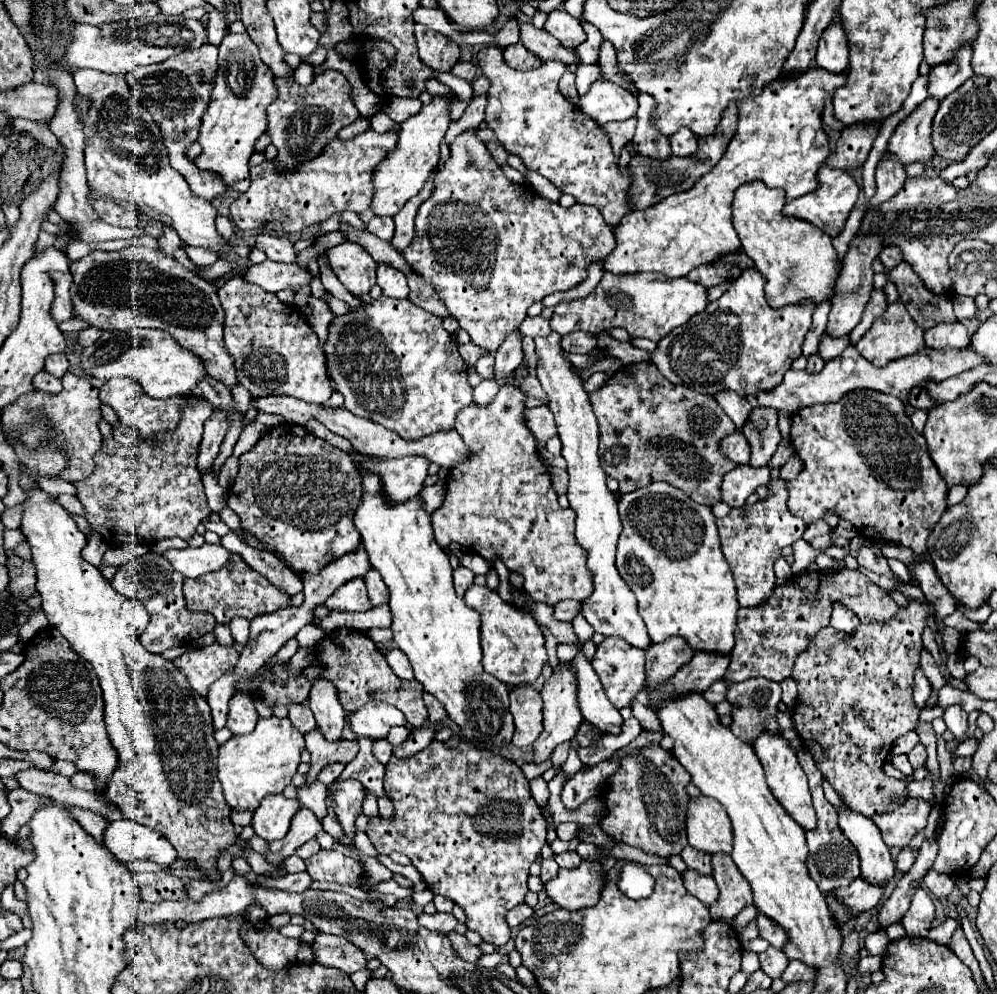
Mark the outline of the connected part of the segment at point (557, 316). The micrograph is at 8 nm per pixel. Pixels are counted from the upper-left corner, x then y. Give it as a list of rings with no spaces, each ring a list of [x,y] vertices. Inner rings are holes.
[[[605,273],[595,291],[571,303],[559,303],[551,317],[551,329],[559,335],[573,331],[601,333],[605,329],[623,327],[631,339],[647,337],[651,341],[661,341],[675,327],[685,325],[693,315],[701,313],[709,305],[707,289],[687,277],[669,279],[659,273],[641,273],[641,275],[613,275]]]

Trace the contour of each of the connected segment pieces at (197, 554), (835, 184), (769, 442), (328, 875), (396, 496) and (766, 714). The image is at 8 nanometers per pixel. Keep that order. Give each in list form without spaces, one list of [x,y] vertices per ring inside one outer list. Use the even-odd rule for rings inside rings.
[[[201,545],[199,549],[187,547],[187,549],[171,549],[163,553],[171,565],[175,565],[175,569],[179,569],[179,573],[183,573],[183,577],[195,579],[201,577],[205,573],[211,571],[219,571],[223,567],[229,565],[231,561],[231,553],[223,547],[223,545]]]
[[[825,165],[817,171],[817,181],[819,181],[819,187],[815,189],[815,193],[807,193],[799,197],[799,201],[787,201],[783,207],[783,215],[809,221],[819,229],[823,229],[829,237],[837,237],[843,231],[843,225],[859,197],[859,187],[851,175],[839,173],[839,169],[827,169]]]
[[[753,409],[747,425],[743,427],[743,435],[751,445],[751,467],[763,467],[763,455],[773,455],[781,441],[781,433],[777,429],[777,411],[775,409]]]
[[[321,849],[317,855],[307,859],[305,863],[307,863],[307,873],[317,881],[333,881],[341,885],[361,887],[359,885],[359,877],[361,877],[359,861],[343,855],[337,849],[331,849],[331,851]]]
[[[363,457],[361,465],[365,471],[379,475],[381,493],[391,503],[405,503],[419,495],[423,489],[425,473],[429,461],[423,457],[403,457],[403,459],[369,459]]]
[[[747,679],[743,683],[729,683],[727,697],[725,697],[733,711],[731,711],[731,731],[745,743],[753,743],[763,733],[777,733],[777,707],[781,701],[781,685],[767,681],[767,679]]]

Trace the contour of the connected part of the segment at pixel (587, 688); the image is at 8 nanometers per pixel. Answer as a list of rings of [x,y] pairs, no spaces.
[[[579,653],[573,661],[575,665],[575,675],[579,677],[579,709],[585,721],[589,721],[591,725],[595,725],[601,733],[613,733],[619,735],[621,733],[621,725],[623,725],[623,717],[619,715],[619,711],[607,701],[603,685],[597,677],[597,673],[593,671],[591,663],[585,659],[583,653]]]

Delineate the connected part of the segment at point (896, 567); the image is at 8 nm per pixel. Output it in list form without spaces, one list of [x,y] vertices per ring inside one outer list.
[[[889,559],[889,567],[891,567],[891,571],[893,571],[895,575],[901,577],[901,581],[919,586],[917,581],[909,577],[909,571],[907,571],[907,565],[905,565],[905,563],[901,563],[901,561],[897,561],[897,559]]]

